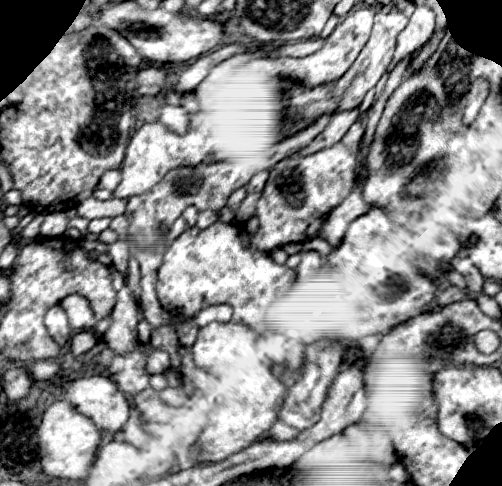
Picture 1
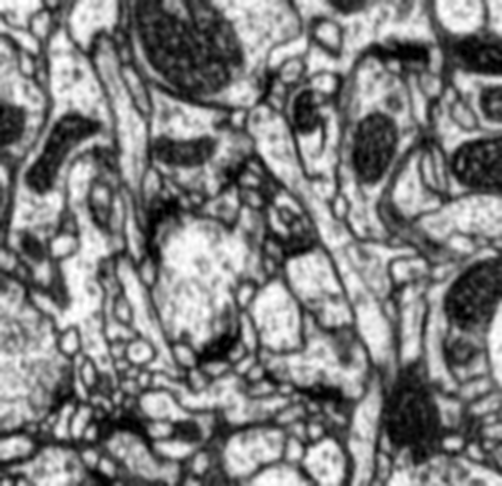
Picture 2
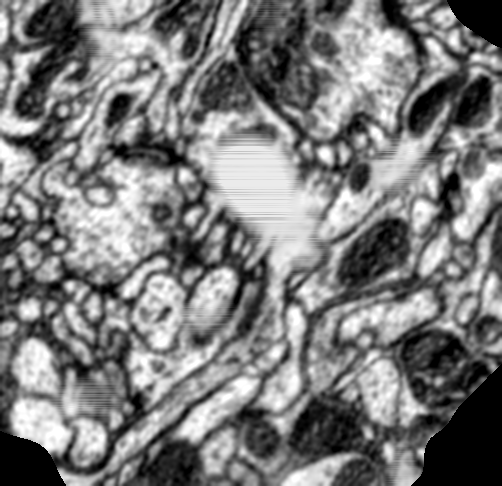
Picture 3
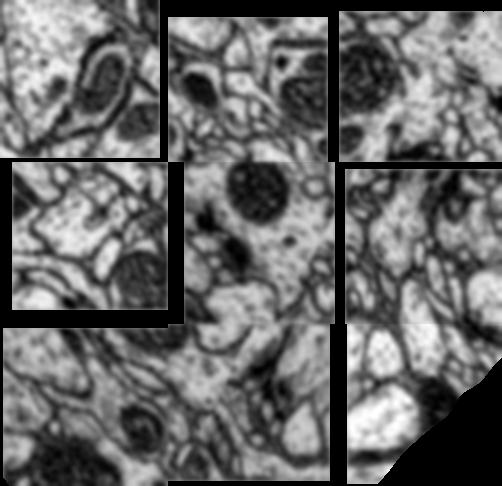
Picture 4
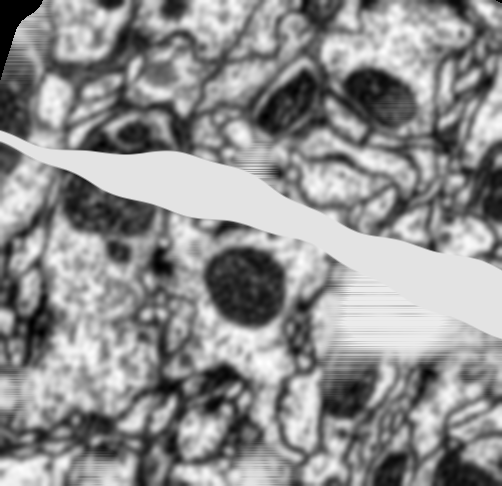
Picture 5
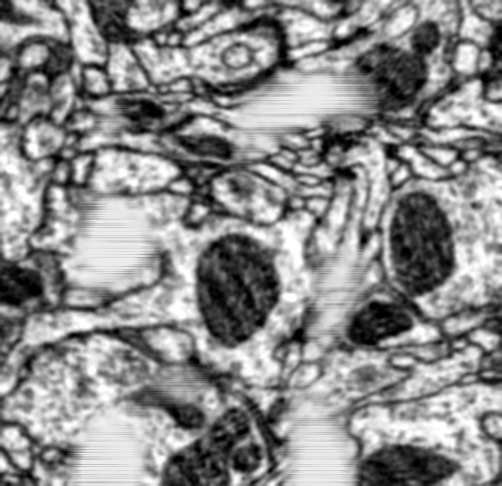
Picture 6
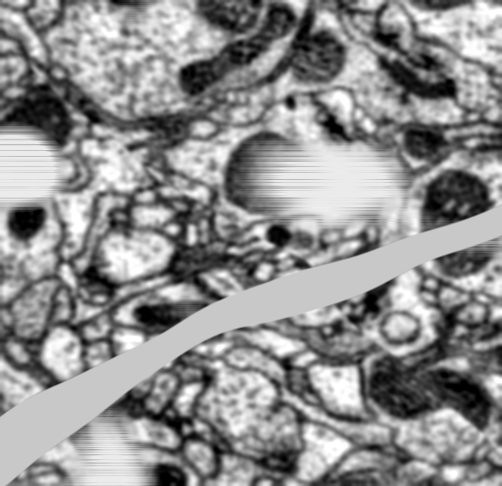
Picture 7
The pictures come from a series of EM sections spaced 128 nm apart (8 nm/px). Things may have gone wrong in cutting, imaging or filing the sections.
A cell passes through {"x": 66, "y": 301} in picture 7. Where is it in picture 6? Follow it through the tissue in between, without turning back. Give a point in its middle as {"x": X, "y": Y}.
{"x": 64, "y": 95}

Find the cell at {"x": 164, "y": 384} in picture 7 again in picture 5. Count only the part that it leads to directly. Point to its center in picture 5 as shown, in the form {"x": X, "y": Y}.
{"x": 445, "y": 389}

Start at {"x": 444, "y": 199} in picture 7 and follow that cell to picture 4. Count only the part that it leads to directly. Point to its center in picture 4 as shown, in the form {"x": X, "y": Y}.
{"x": 49, "y": 30}

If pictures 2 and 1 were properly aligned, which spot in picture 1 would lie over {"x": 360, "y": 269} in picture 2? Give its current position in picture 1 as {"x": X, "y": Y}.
{"x": 318, "y": 395}

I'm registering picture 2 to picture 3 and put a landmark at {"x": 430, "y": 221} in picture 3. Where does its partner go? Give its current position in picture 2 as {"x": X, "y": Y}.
{"x": 398, "y": 92}

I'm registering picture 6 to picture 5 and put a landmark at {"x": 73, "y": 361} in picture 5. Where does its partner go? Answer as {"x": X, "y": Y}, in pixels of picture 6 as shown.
{"x": 74, "y": 404}

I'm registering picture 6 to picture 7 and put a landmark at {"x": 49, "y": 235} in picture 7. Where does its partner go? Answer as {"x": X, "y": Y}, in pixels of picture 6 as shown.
{"x": 30, "y": 200}

